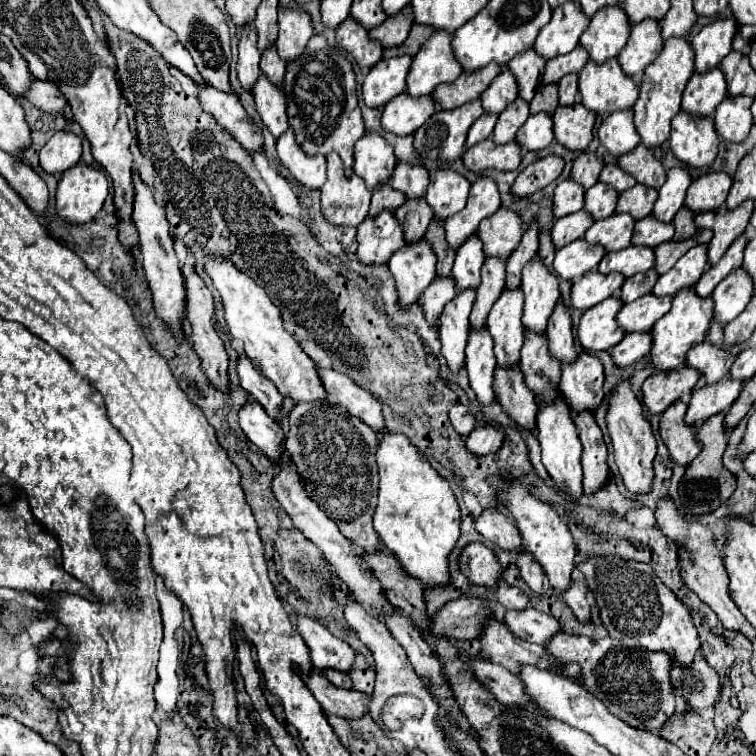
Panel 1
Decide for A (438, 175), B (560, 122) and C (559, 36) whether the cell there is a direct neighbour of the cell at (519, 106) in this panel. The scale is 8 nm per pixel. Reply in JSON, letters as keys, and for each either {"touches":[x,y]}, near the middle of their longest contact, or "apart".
{"A":"apart","B":"apart","C":"apart"}

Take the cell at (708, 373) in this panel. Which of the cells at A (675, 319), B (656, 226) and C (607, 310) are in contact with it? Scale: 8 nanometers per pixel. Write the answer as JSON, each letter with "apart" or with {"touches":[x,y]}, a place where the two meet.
{"A":{"touches":[690,349]},"B":"apart","C":"apart"}

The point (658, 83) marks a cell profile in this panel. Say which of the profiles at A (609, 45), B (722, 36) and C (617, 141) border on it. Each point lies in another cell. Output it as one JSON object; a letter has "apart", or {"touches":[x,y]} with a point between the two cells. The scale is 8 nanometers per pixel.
{"A":"apart","B":{"touches":[693,52]},"C":{"touches":[635,125]}}

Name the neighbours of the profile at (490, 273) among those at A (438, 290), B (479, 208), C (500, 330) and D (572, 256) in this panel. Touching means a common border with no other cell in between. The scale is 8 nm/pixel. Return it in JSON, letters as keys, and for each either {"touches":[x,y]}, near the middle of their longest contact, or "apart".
{"A":"apart","B":"apart","C":{"touches":[491,306]},"D":"apart"}

